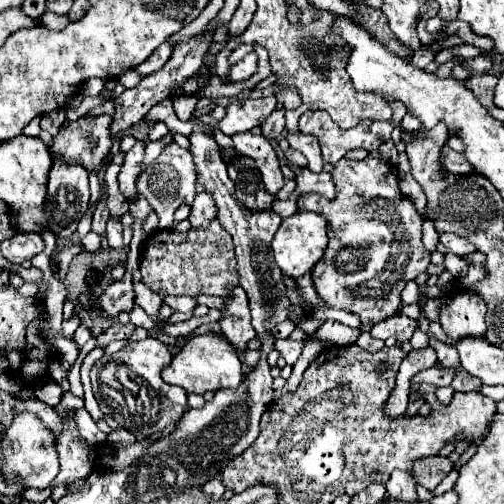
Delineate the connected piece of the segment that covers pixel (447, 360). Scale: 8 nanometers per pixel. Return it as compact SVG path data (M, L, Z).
M430 334L430 346L436 350L438 360L440 360L444 366L448 366L448 368L456 368L456 366L460 366L458 354L456 354L456 346L448 346L448 344L440 342L440 340L436 340L432 334Z

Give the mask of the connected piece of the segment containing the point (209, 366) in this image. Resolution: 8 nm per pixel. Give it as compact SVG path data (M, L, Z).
M204 334L204 336L194 336L182 350L178 350L172 358L172 362L162 370L162 378L168 384L180 386L186 392L196 392L204 394L208 390L216 392L220 388L236 388L242 378L242 364L228 340L216 338L214 334Z

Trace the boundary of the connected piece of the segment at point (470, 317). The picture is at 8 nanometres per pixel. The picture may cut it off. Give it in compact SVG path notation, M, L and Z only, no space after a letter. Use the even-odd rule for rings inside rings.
M460 294L458 298L442 300L440 324L442 330L458 342L460 338L484 338L486 334L486 304L470 294Z

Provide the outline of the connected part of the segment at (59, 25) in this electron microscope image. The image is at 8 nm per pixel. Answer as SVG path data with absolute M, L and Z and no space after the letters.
M44 12L42 16L40 16L40 20L42 20L42 24L46 26L46 28L50 28L50 30L62 30L66 24L68 24L68 16L64 14L64 16L58 16L58 14L52 14L52 12Z

